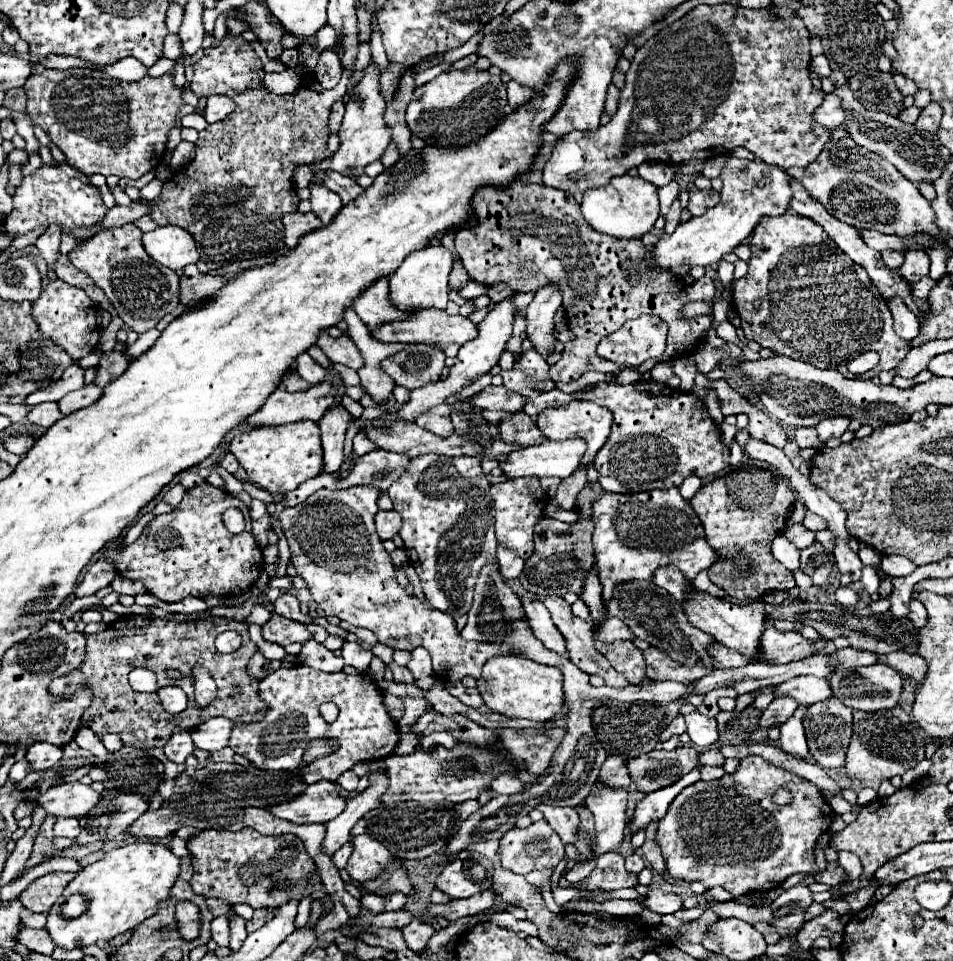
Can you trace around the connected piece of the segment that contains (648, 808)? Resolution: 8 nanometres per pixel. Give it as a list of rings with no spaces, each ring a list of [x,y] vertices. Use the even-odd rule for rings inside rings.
[[[694,769],[692,773],[684,775],[680,781],[676,781],[674,785],[668,785],[666,789],[660,789],[660,791],[654,791],[654,793],[648,793],[642,801],[638,801],[636,805],[636,811],[632,815],[632,821],[630,821],[630,829],[632,829],[632,835],[638,833],[640,829],[646,829],[650,821],[660,821],[670,803],[674,801],[674,797],[688,785],[700,781],[700,771]]]

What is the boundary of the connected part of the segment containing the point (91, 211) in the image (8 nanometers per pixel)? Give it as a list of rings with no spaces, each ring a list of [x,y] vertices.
[[[68,163],[42,165],[34,173],[26,175],[14,193],[14,211],[4,219],[4,229],[10,235],[22,235],[42,223],[62,223],[62,243],[60,251],[66,255],[76,249],[80,243],[72,237],[72,231],[78,227],[94,227],[106,215],[100,191],[90,183],[90,179]]]

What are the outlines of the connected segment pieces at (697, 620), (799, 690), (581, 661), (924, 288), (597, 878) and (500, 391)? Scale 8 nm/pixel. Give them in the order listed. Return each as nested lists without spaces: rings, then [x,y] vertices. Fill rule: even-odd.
[[[692,587],[692,601],[684,601],[684,611],[688,615],[688,621],[712,635],[718,643],[740,651],[746,657],[760,657],[758,653],[758,641],[766,629],[764,625],[764,607],[760,603],[748,603],[748,605],[734,605],[722,597],[710,595],[706,591],[698,591],[696,587]]]
[[[804,675],[804,677],[796,677],[792,681],[784,681],[776,689],[778,689],[780,697],[790,695],[800,705],[812,705],[812,703],[826,701],[828,697],[832,697],[830,681],[820,679],[820,677],[812,677],[812,675]]]
[[[544,597],[542,603],[550,609],[554,625],[566,639],[566,649],[568,649],[574,665],[578,665],[584,673],[600,675],[606,681],[606,685],[610,685],[610,687],[628,685],[628,681],[624,677],[620,677],[620,673],[616,673],[616,669],[612,669],[608,659],[596,651],[594,623],[590,619],[582,621],[582,619],[574,617],[570,611],[570,605],[562,597]]]
[[[924,277],[920,283],[914,283],[914,285],[912,285],[912,293],[914,293],[916,299],[928,301],[928,293],[930,293],[932,287],[936,287],[936,281],[930,279],[930,277]]]
[[[604,853],[596,859],[594,871],[584,881],[574,883],[572,887],[580,891],[614,891],[636,885],[638,885],[638,875],[626,871],[624,857],[618,853]]]
[[[488,385],[486,389],[482,389],[482,393],[478,393],[472,399],[474,407],[480,409],[492,409],[492,411],[508,411],[508,413],[518,413],[524,409],[524,397],[520,393],[508,391],[506,387],[494,387]]]

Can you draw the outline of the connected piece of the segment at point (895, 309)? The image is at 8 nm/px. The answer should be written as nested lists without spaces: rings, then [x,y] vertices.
[[[896,297],[896,301],[892,299],[888,305],[890,305],[892,317],[894,317],[894,331],[904,341],[912,341],[916,335],[920,335],[920,325],[918,325],[916,315],[912,311],[908,311],[898,297]]]

